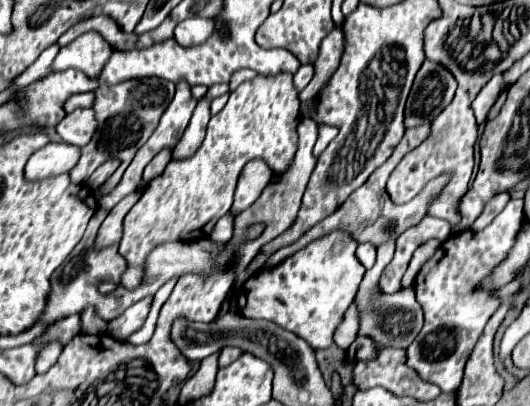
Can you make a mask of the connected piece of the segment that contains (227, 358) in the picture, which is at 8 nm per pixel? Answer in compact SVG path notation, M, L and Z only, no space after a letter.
M228 346L228 348L224 348L222 352L220 352L220 360L218 360L218 366L220 368L224 368L224 366L228 366L228 364L232 364L238 356L242 354L242 350L238 350L238 348L232 348L232 346Z

